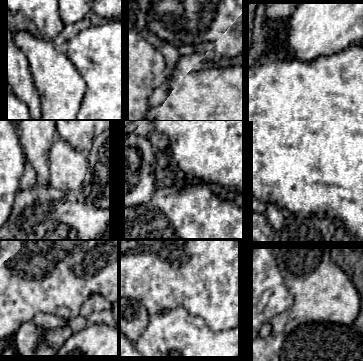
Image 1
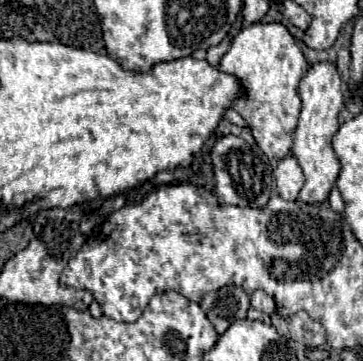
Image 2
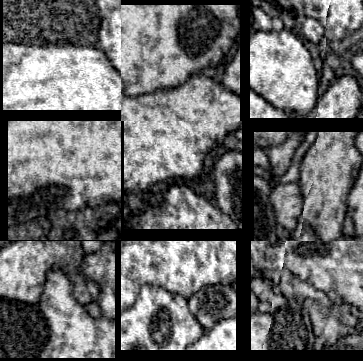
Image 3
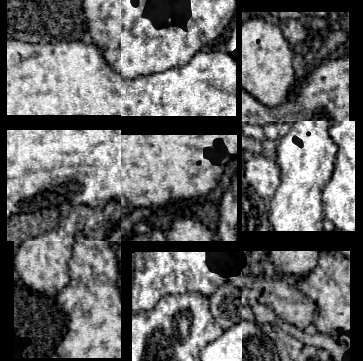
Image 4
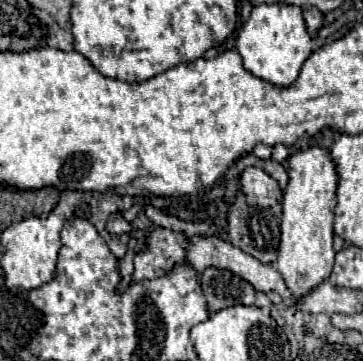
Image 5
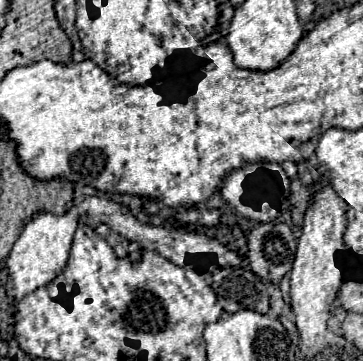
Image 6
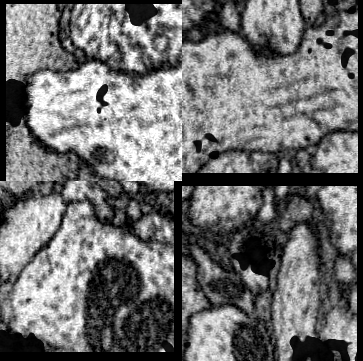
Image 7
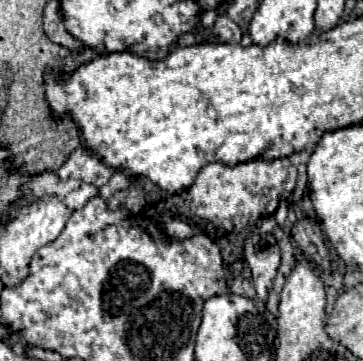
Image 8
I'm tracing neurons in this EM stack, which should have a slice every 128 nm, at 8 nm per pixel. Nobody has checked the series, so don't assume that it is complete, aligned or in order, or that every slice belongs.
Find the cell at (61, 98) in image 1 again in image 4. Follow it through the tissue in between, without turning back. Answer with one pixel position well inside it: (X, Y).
(306, 158)

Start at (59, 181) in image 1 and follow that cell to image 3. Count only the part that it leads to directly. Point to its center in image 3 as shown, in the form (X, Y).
(289, 206)

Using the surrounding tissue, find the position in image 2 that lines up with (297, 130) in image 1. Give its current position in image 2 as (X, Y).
(72, 124)

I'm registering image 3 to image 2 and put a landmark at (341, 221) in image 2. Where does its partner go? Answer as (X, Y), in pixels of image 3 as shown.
(350, 227)

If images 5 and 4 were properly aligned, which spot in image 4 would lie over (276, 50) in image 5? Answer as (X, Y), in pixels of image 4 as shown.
(262, 62)

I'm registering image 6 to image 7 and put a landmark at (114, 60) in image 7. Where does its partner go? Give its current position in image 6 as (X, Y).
(119, 64)

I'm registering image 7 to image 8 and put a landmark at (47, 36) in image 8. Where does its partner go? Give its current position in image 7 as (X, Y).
(57, 51)

